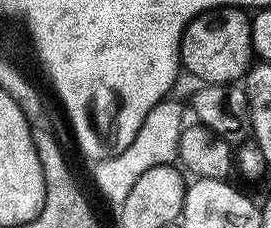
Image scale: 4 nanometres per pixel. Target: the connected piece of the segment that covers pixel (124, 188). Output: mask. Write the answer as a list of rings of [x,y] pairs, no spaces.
[[[163,100],[160,104],[156,104],[156,108],[152,108],[148,116],[144,116],[144,124],[140,124],[140,132],[136,132],[132,144],[128,144],[124,152],[93,163],[94,182],[98,185],[99,192],[114,205],[114,208],[121,207],[122,202],[128,200],[128,192],[132,192],[132,184],[136,184],[136,180],[140,180],[140,176],[144,176],[148,168],[169,166],[178,162],[180,132],[187,121],[187,111],[184,106],[182,111],[180,103],[170,101]]]

